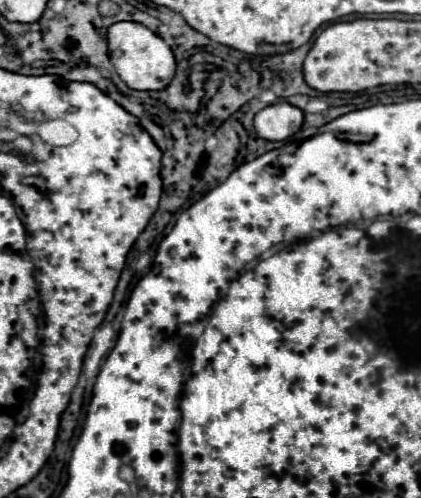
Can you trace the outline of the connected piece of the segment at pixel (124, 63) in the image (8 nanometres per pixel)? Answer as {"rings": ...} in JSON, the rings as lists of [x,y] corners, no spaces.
{"rings":[[[117,22],[109,28],[109,58],[121,80],[133,90],[163,90],[175,76],[175,56],[171,48],[139,22]]]}

